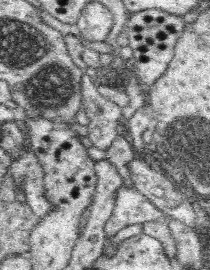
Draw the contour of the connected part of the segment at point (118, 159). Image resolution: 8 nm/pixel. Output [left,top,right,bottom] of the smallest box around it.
[85,121,137,187]

